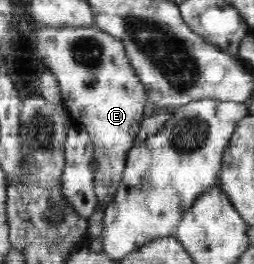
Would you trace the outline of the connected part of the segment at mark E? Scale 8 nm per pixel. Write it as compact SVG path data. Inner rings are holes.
M41 25L37 27L37 46L43 64L55 75L61 89L63 106L69 114L83 124L93 142L93 162L95 172L95 195L98 208L107 208L114 202L115 192L122 183L128 152L134 148L140 126L144 120L144 108L148 95L144 83L139 80L121 40L94 25Z

